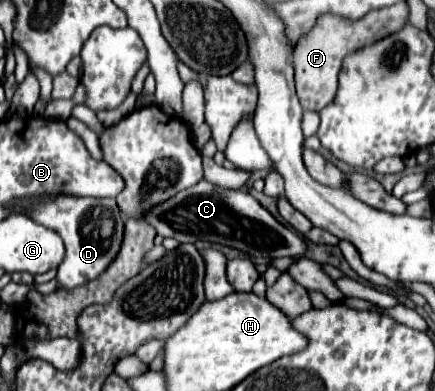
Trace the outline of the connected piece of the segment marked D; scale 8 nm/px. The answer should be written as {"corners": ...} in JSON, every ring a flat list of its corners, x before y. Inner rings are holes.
{"corners":[[58,197,56,201,40,201,30,215,34,221,52,227,66,245,66,257,58,267,58,289,72,291,94,281,118,257,124,239,124,221,114,199,94,197]]}

